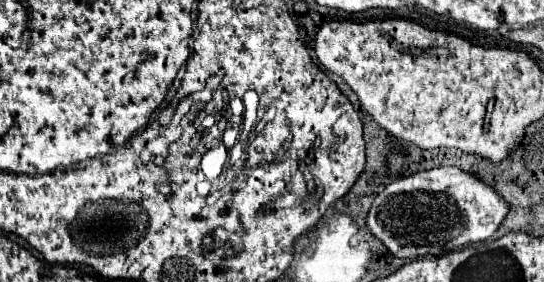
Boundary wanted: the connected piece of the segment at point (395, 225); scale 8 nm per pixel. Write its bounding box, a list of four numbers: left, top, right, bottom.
[367,166,509,258]

